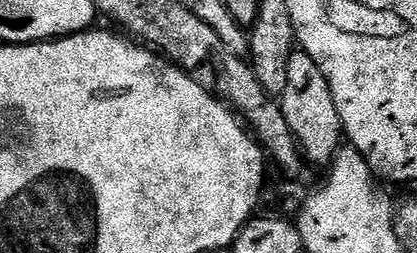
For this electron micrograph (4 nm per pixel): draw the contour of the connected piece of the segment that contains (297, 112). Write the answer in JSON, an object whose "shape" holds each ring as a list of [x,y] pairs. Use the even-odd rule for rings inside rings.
{"shape":[[[300,48],[295,49],[294,55],[290,57],[288,88],[284,88],[280,95],[280,105],[284,120],[294,134],[294,139],[302,147],[306,161],[315,167],[329,167],[334,160],[334,153],[344,142],[340,112],[336,112],[336,100],[332,100],[324,72],[320,72],[320,68],[316,68],[316,60],[312,60],[312,56],[308,56]]]}

